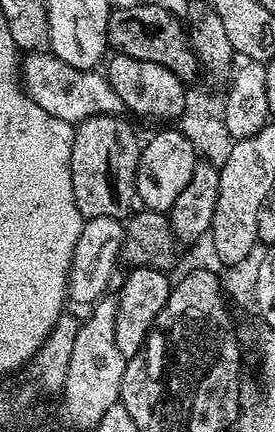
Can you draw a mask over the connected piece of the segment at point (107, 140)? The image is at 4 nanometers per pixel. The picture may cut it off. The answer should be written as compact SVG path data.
M93 116L74 129L70 173L76 210L86 220L116 218L125 221L135 211L134 179L138 169L140 139L130 124L117 116Z

